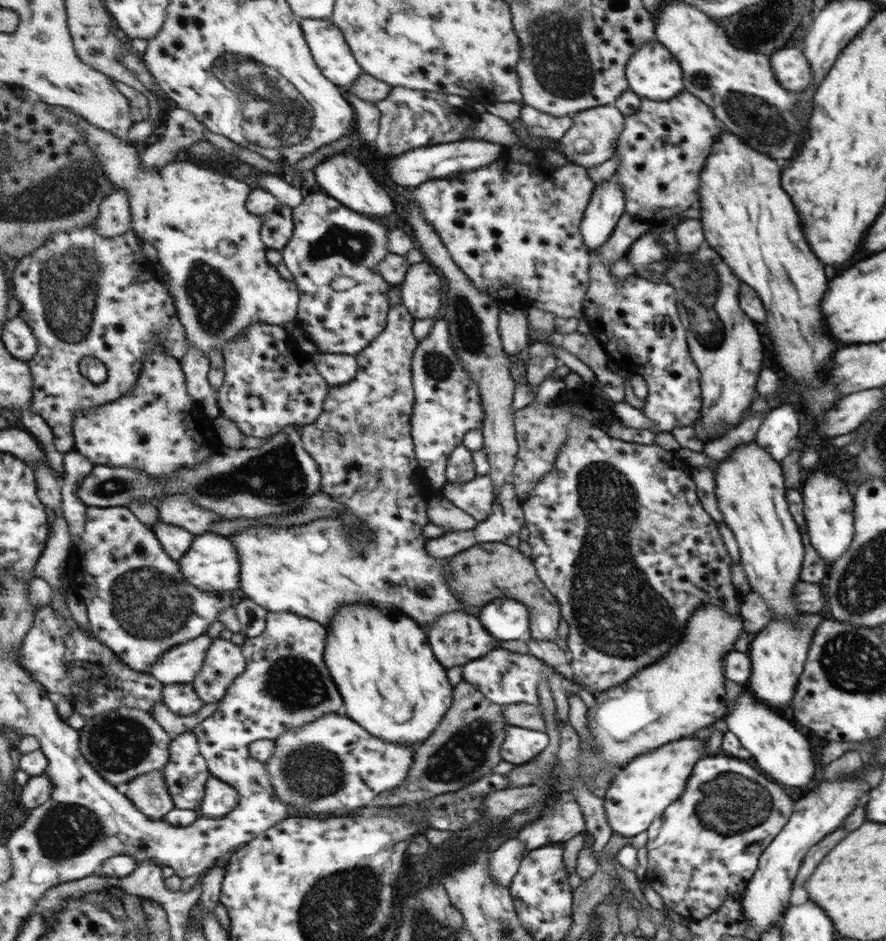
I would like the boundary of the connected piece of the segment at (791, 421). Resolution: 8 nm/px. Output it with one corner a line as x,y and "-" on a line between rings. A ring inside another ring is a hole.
790,404
770,410
762,421
755,442
780,462
790,455
790,442
798,436
798,414

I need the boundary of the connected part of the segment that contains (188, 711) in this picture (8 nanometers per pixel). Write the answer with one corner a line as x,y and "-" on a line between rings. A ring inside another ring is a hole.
193,683
165,685
165,703
184,716
200,713
207,705

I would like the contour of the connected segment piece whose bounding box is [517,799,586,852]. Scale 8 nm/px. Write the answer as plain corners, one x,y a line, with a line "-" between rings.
562,800
553,808
546,810
540,818
537,818
532,825
526,826
517,834
520,843
524,843
528,851
533,852
538,847
546,846
549,843
565,844
580,832
585,831
586,823
580,805
574,800

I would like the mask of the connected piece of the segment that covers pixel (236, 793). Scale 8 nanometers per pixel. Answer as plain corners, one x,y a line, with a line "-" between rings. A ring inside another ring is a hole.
216,775
209,778
201,811
208,818
224,818
238,808
241,794
237,787

